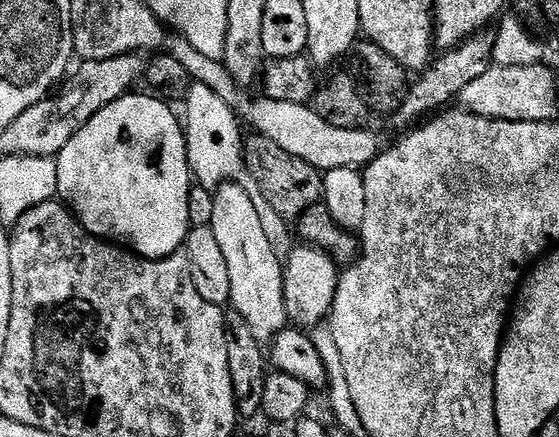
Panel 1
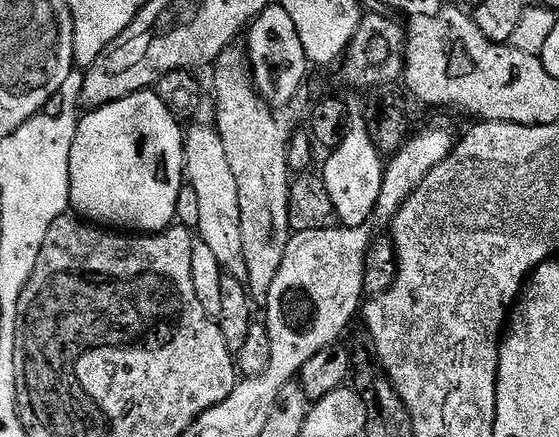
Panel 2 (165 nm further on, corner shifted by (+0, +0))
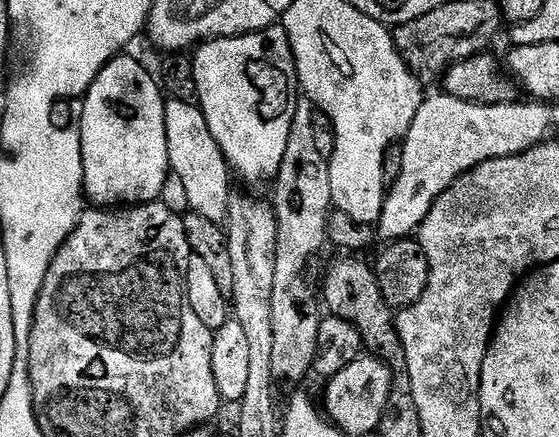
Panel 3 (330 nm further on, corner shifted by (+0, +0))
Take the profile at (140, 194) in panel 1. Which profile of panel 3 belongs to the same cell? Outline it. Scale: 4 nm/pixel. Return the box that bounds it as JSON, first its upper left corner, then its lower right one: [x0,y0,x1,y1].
[78,54,170,210]

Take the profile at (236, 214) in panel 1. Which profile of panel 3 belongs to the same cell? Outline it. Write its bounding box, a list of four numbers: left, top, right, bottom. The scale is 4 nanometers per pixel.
[164,98,230,221]

